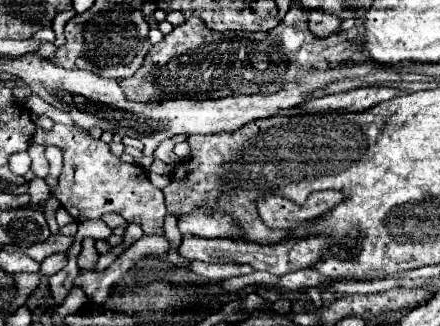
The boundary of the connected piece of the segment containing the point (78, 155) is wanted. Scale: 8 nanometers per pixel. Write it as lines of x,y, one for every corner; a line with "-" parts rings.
56,124
50,131
37,128
32,141
43,146
55,145
62,148
64,166
58,176
54,196
76,220
90,220
100,218
106,212
116,212
126,222
140,224
144,234
164,234
164,194
162,190
152,186
142,166
122,162
110,152
108,144
94,142
90,134
68,128
64,124

